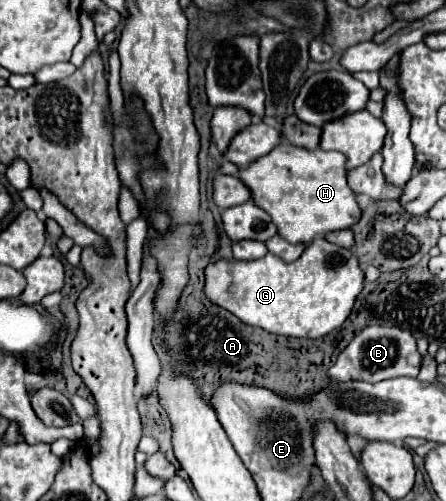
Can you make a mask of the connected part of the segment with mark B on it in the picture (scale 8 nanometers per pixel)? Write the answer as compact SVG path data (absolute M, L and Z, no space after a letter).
M367 326L349 342L345 350L337 356L335 364L327 370L333 382L347 382L347 380L365 380L365 382L379 382L395 376L417 376L421 356L417 354L415 338L409 330L401 330L397 326Z

